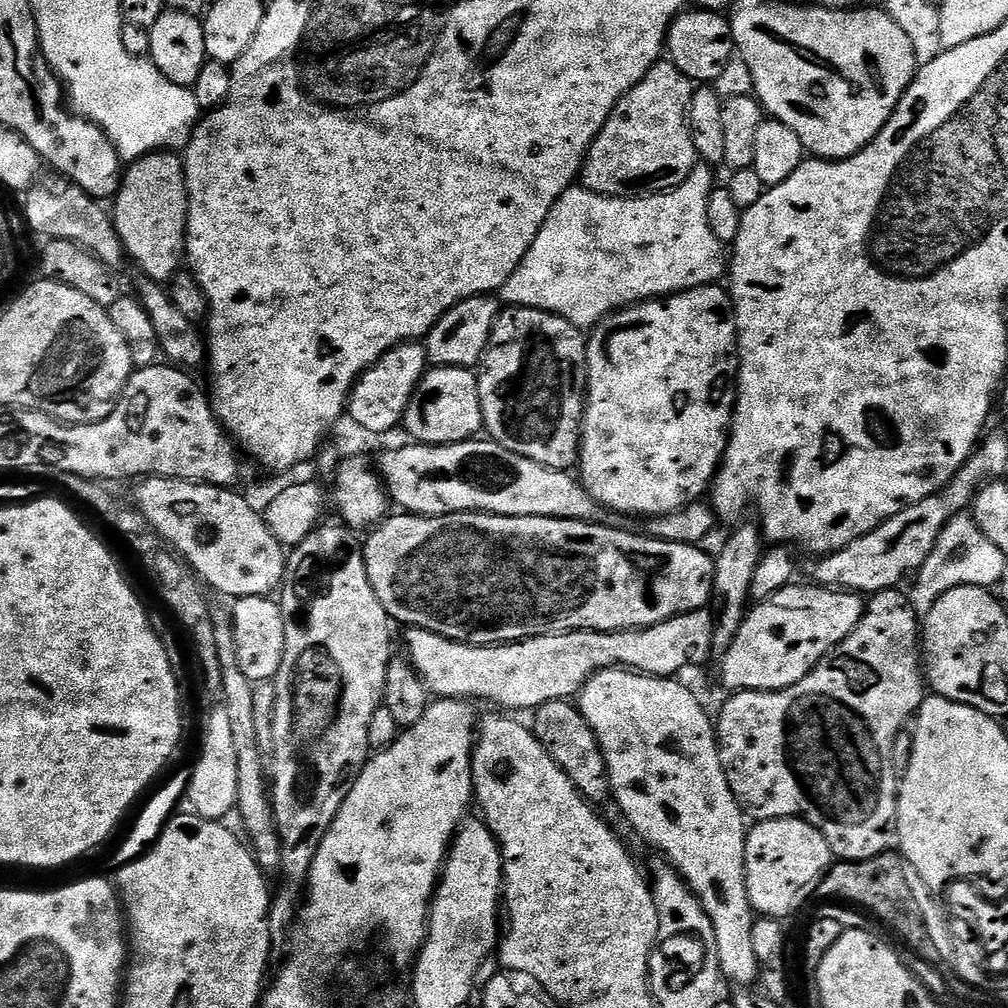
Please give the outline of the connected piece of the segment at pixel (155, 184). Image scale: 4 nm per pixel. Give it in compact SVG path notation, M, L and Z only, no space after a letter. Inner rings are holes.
M165 150L162 152L152 152L149 156L144 156L140 160L131 161L127 165L126 171L123 173L120 182L120 191L114 197L114 219L116 222L116 229L120 235L120 241L124 244L124 251L134 263L140 267L139 271L143 275L148 276L151 280L158 280L161 282L171 281L172 277L177 272L181 271L182 261L186 256L186 237L188 234L188 187L186 186L186 178L184 177L184 162L183 159L175 151Z

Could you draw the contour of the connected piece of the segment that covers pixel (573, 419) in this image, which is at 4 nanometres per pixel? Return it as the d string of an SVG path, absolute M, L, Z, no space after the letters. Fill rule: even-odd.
M505 307L496 317L492 333L488 339L488 349L484 352L484 358L478 368L478 394L482 406L482 418L484 419L483 431L491 439L500 443L503 448L514 454L522 454L522 458L530 458L530 462L538 462L547 468L559 468L572 470L577 467L580 459L580 433L584 426L584 409L586 407L586 389L588 386L588 346L586 336L566 318L562 318L553 312L538 310L537 308L513 308Z

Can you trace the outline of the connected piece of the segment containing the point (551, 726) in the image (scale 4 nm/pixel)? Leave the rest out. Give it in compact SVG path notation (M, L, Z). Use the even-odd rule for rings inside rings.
M566 700L546 702L541 708L535 709L536 716L530 723L530 730L542 742L542 746L558 762L558 766L574 782L577 792L593 805L609 803L612 787L608 777L608 767L604 751L598 746L598 738L594 738L594 730L586 722L579 707Z

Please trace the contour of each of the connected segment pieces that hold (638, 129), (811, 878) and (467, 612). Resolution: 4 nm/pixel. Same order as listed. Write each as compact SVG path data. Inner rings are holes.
M664 58L655 64L646 78L642 78L642 82L638 82L638 86L631 88L620 99L618 106L614 106L610 118L589 146L582 169L583 187L603 196L635 197L637 194L667 192L686 182L690 170L694 170L698 162L688 129L688 107L693 91L693 81L688 80L671 60Z
M778 818L777 820L761 820L747 829L744 838L744 877L746 878L746 894L752 903L753 913L764 918L785 918L808 896L808 891L815 889L823 880L834 857L826 838L814 826L805 820L795 818Z
M455 512L449 516L418 516L415 514L395 514L389 515L379 526L371 529L372 536L367 541L363 541L364 561L370 582L374 586L374 594L378 594L378 602L388 612L393 621L401 620L404 626L414 628L425 628L439 636L445 636L451 640L457 640L460 644L510 644L517 640L529 640L531 636L552 636L555 632L625 632L631 628L649 628L655 624L666 622L675 616L681 616L683 612L697 612L700 608L708 608L712 599L712 583L716 573L715 559L710 555L707 556L703 547L694 544L679 544L678 542L666 542L665 540L656 540L652 536L637 534L632 532L623 532L620 528L607 528L604 522L589 522L586 520L559 520L553 516L499 516L493 512Z

